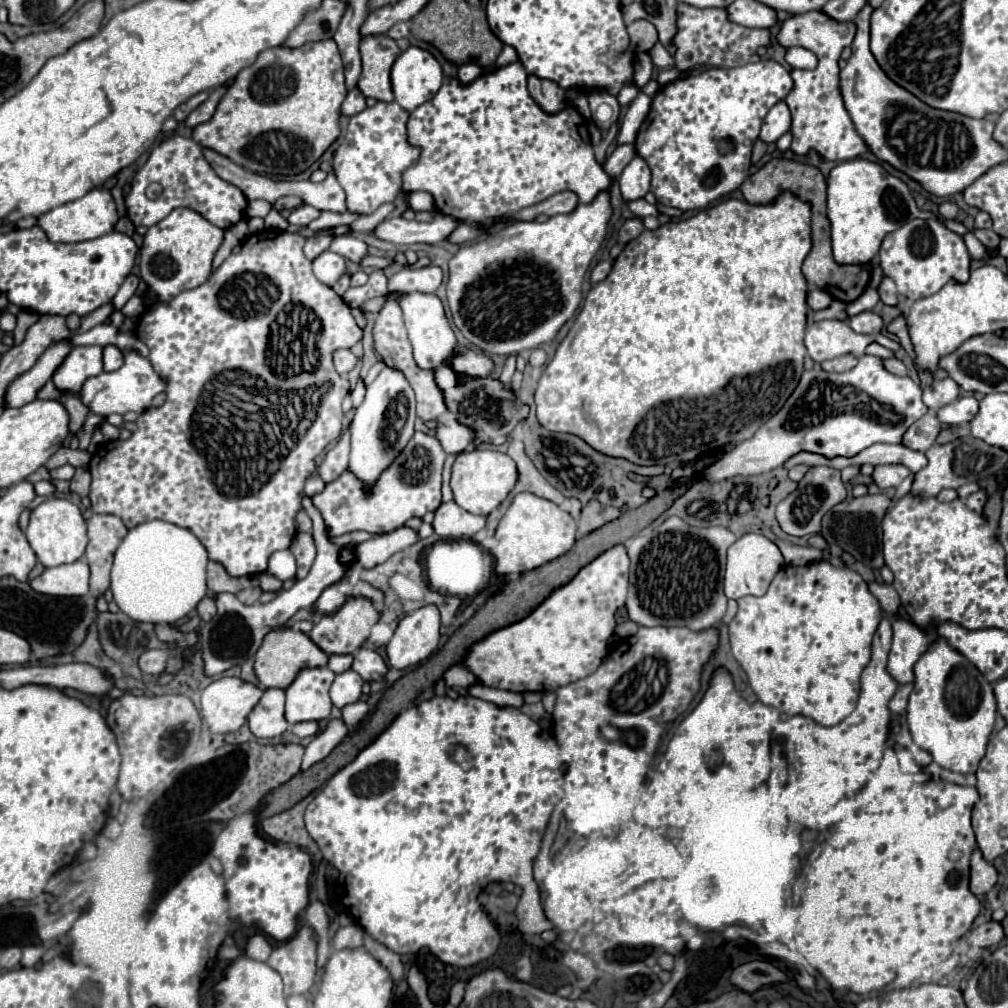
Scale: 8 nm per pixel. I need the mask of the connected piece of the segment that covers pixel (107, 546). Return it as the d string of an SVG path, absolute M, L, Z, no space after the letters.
M93 514L87 520L89 546L85 550L85 560L91 568L91 592L95 596L109 588L109 570L113 564L113 554L127 534L121 518L113 514Z

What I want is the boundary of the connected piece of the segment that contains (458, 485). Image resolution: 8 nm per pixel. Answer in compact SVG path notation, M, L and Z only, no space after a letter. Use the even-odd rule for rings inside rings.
M495 450L461 452L451 468L451 490L455 496L453 500L471 514L487 516L507 498L507 494L515 486L515 480L517 480L517 468L507 454Z

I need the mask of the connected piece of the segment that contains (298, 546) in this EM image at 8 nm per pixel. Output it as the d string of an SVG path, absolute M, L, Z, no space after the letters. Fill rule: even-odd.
M297 534L293 544L291 544L291 552L297 558L297 574L295 580L301 580L309 574L311 564L315 560L315 544L311 534Z

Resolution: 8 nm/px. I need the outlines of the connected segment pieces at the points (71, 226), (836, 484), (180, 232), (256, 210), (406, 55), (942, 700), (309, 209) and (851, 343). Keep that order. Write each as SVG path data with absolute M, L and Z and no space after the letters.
M93 188L83 198L67 202L63 206L57 206L57 208L53 208L53 210L49 210L49 212L45 212L45 214L41 214L37 218L37 226L43 228L43 232L47 234L47 238L51 242L93 240L93 238L99 238L99 236L111 232L115 222L117 222L115 202L113 202L109 190L103 190L103 188Z
M813 466L807 470L803 480L799 482L797 490L791 492L783 502L777 506L777 522L783 528L783 532L791 536L811 536L821 530L821 518L827 510L831 510L835 504L843 502L847 496L845 484L841 480L841 472L829 466Z
M175 208L159 224L151 226L143 238L139 252L141 278L157 300L171 300L183 290L201 286L211 274L211 262L217 248L223 244L223 230L207 222L201 214L189 208Z
M251 200L249 206L247 206L247 216L249 216L249 218L251 218L251 216L261 216L261 218L265 218L269 212L271 212L271 204L265 202L265 200Z
M409 46L399 54L391 68L391 84L395 100L405 110L431 100L441 88L443 70L431 52L417 46Z
M941 636L929 644L927 652L923 652L923 656L915 662L913 672L913 692L905 714L913 742L927 750L941 768L973 774L985 756L985 748L995 726L997 706L991 684Z
M303 204L303 206L299 206L299 208L295 208L295 210L291 212L289 222L291 222L291 224L297 224L297 226L305 226L305 224L309 224L311 220L319 218L319 214L321 214L321 212L319 212L317 208Z
M843 320L813 322L805 332L805 348L811 356L811 360L819 362L819 364L825 360L831 360L835 356L841 356L841 354L853 354L853 356L861 358L865 354L865 348L871 342L877 342L893 352L899 348L899 344L895 340L891 340L889 336L857 334Z

